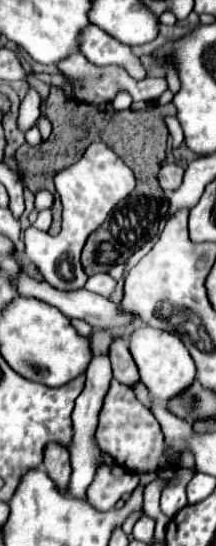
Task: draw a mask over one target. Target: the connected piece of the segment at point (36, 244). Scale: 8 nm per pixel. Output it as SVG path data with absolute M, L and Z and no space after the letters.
M91 143L75 165L55 175L55 187L63 203L63 229L59 235L51 237L49 233L39 233L29 227L23 235L25 253L51 287L59 291L75 291L87 283L87 275L79 261L85 239L107 219L109 211L133 191L135 175L105 143Z

